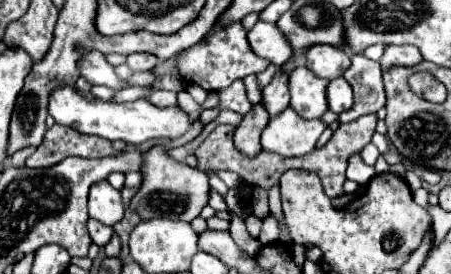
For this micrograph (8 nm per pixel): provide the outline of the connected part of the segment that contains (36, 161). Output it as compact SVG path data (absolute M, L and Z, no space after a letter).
M55 123L51 129L47 129L43 143L25 161L25 165L31 169L41 169L41 167L55 165L69 155L109 157L115 153L117 151L111 147L111 141L103 141L103 137L83 135L77 129L67 129L67 127Z

